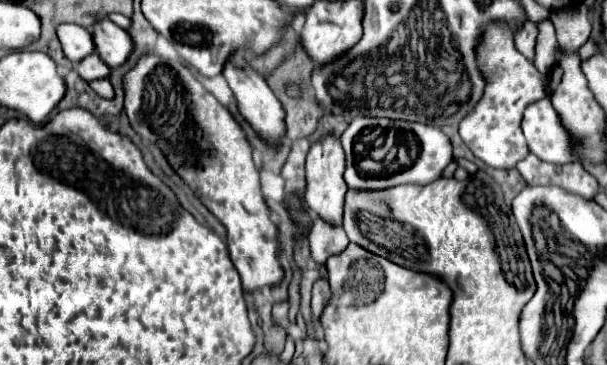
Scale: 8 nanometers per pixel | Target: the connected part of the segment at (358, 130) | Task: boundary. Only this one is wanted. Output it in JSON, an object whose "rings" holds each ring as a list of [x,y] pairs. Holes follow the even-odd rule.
{"rings":[[[360,116],[350,122],[350,126],[340,136],[340,142],[346,157],[344,180],[348,182],[348,188],[354,190],[382,190],[398,184],[428,184],[440,178],[444,168],[452,162],[452,144],[448,136],[438,126],[432,124]],[[366,150],[388,150],[388,156],[382,160],[380,174],[374,174],[374,170],[366,172],[368,168],[374,166],[374,164],[368,166]],[[404,150],[408,152],[408,158]],[[356,154],[364,154],[364,156],[356,156]]]}

